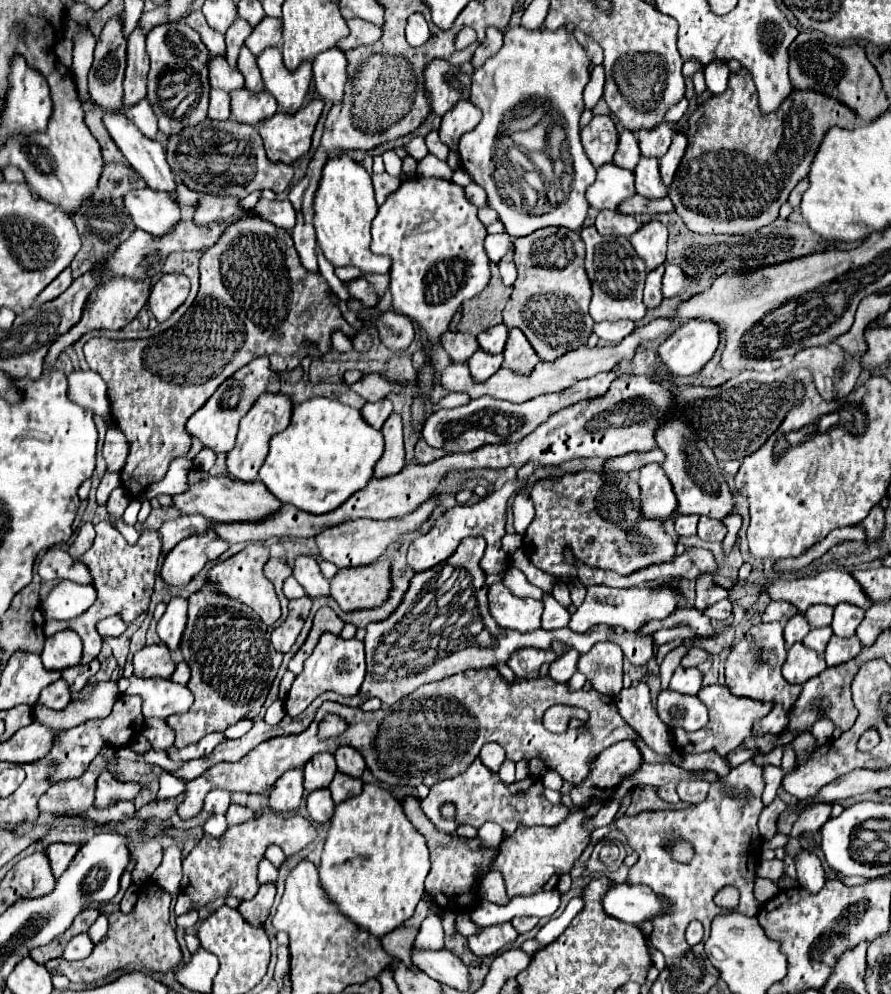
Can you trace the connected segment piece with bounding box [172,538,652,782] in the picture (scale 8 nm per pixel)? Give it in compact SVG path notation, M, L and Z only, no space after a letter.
M470 538L470 540L462 540L460 546L456 548L456 552L442 564L426 570L426 572L418 572L414 574L414 578L410 580L410 586L400 602L400 606L386 618L386 620L380 620L380 622L370 622L368 628L366 628L366 638L364 638L364 644L366 644L366 678L364 678L364 684L362 684L362 690L354 696L354 698L342 698L341 695L335 692L328 691L318 696L298 718L290 718L288 714L276 724L276 726L270 726L266 724L264 720L256 720L252 730L248 734L244 734L242 738L236 738L236 740L224 740L222 744L218 744L210 756L206 758L196 758L196 760L190 760L186 762L180 770L172 772L174 776L178 778L184 778L184 780L194 780L198 778L202 772L206 772L210 766L218 764L218 762L238 762L242 756L246 756L252 748L256 748L260 742L264 740L270 740L274 736L282 736L282 734L298 734L298 732L304 732L308 728L308 724L312 722L314 714L316 714L316 708L320 706L322 700L336 700L336 702L342 702L342 704L348 704L348 706L360 706L362 702L366 702L368 698L376 696L382 700L382 704L386 706L392 706L396 704L398 700L402 700L404 696L408 696L410 692L414 692L418 686L426 684L426 682L432 682L432 680L438 680L438 678L446 678L446 676L452 676L452 674L458 674L458 672L464 672L464 670L480 670L480 668L496 668L498 664L506 664L510 654L514 654L514 650L520 650L520 648L540 648L540 650L550 650L552 642L560 642L568 648L576 648L578 652L586 652L590 650L590 646L598 642L611 641L624 652L624 656L636 664L636 666L644 666L652 660L652 640L650 636L640 636L636 632L624 632L622 636L620 634L614 634L610 628L606 625L598 628L594 626L590 628L586 634L578 634L578 632L572 632L570 628L560 628L560 630L544 630L544 628L538 628L534 632L528 632L528 634L522 634L522 632L516 632L516 630L502 630L494 618L490 616L488 612L488 584L486 584L486 572L480 568L480 558L484 554L484 548L486 548L486 542L484 538Z

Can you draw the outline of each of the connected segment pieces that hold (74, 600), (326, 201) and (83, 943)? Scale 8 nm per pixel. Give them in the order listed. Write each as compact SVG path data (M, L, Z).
M64 580L42 602L42 612L46 618L70 620L82 614L84 610L88 610L96 602L96 598L98 594L94 586L82 586L82 584Z
M346 154L330 158L324 166L318 194L314 198L316 238L328 262L334 266L356 266L366 274L388 274L392 260L370 250L370 222L374 220L376 210L378 204L374 200L374 188L368 172Z
M84 932L84 934L78 934L76 938L72 938L64 950L64 956L66 960L84 960L92 954L94 950L94 942L90 942L90 936Z

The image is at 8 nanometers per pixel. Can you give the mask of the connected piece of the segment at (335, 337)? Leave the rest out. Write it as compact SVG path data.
M334 330L334 334L332 334L332 348L334 348L336 352L348 352L348 350L352 350L352 344L350 344L350 340L342 334L342 330Z

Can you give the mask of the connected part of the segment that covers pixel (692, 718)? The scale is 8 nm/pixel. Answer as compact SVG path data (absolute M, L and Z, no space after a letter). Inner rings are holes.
M662 690L658 696L658 716L662 718L662 722L670 728L684 728L688 732L692 730L700 730L702 726L706 726L708 722L708 710L706 706L702 706L700 698L696 696L682 696L674 690Z

